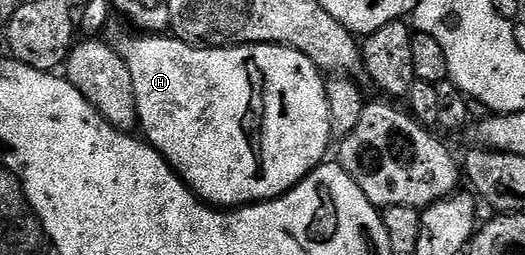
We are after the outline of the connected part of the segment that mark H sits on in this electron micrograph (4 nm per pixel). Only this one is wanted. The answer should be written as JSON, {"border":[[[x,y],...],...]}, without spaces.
{"border":[[[110,23],[107,42],[131,70],[140,131],[145,131],[147,143],[177,169],[177,175],[198,200],[222,210],[274,200],[287,194],[326,159],[331,122],[325,80],[321,69],[299,50],[282,44],[198,48],[169,34],[134,34],[125,28]]]}

